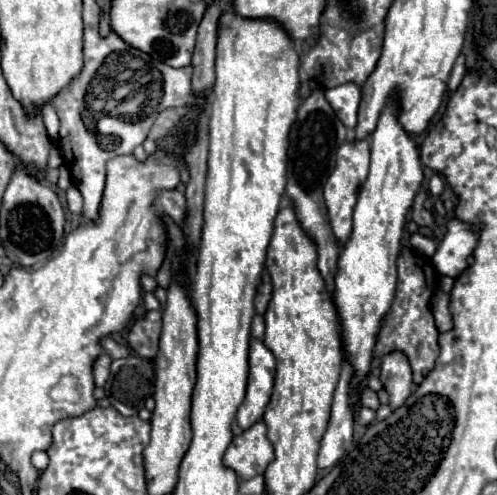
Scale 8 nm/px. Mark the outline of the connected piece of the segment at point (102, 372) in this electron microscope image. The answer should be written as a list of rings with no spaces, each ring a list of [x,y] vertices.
[[[99,354],[93,362],[93,376],[95,376],[95,384],[97,386],[103,386],[107,376],[109,376],[109,364],[111,364],[111,358],[107,354]]]

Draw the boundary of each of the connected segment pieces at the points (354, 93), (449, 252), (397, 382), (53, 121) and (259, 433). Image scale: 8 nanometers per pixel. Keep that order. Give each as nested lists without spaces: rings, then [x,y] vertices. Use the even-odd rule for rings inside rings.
[[[347,82],[337,88],[325,90],[325,98],[329,98],[329,104],[333,106],[335,114],[345,122],[347,128],[357,126],[357,114],[359,114],[359,104],[361,104],[361,86]]]
[[[449,220],[447,234],[437,248],[433,262],[441,274],[457,278],[467,268],[467,256],[475,250],[475,246],[477,232],[459,220]]]
[[[387,354],[381,364],[381,382],[389,394],[391,410],[397,410],[413,392],[413,372],[403,354]]]
[[[49,102],[43,108],[43,122],[45,122],[45,128],[47,128],[49,138],[55,142],[57,140],[57,130],[59,130],[59,116],[57,116],[55,108]]]
[[[255,422],[233,438],[225,452],[225,464],[233,468],[241,478],[263,474],[267,464],[273,460],[273,446],[269,446],[265,422]]]

